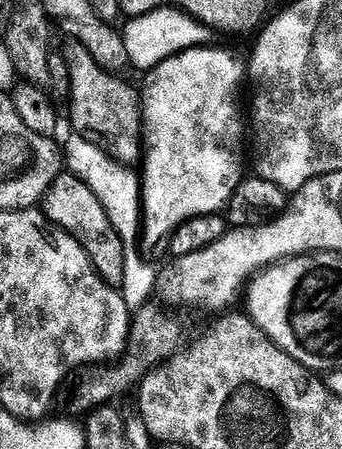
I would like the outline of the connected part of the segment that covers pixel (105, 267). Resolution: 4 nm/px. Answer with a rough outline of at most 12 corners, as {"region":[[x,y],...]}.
{"region":[[61,172],[42,209],[122,286],[123,240],[78,175]]}

